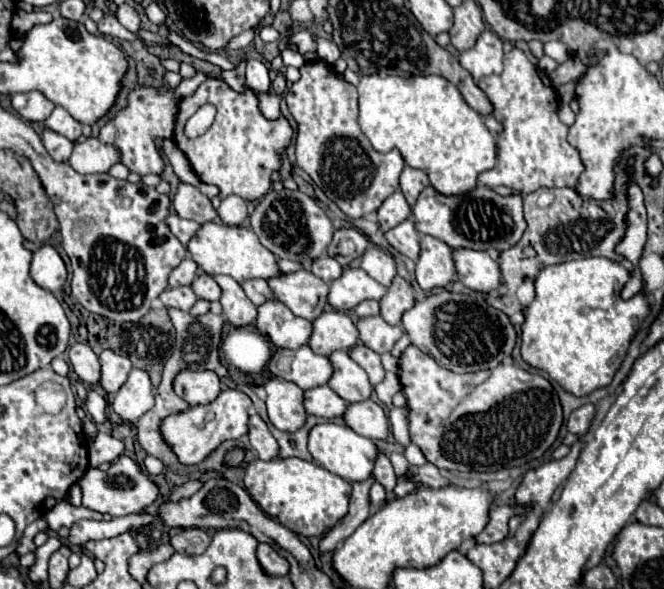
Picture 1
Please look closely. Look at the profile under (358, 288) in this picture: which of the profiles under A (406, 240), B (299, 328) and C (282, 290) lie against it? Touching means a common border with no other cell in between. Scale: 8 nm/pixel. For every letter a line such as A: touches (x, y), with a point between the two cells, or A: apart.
A: apart
B: apart
C: touches (327, 293)

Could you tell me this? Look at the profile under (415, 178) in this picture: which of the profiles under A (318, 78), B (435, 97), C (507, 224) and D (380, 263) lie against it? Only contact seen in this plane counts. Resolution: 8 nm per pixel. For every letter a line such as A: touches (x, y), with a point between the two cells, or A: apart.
A: touches (399, 177)
B: touches (421, 170)
C: touches (418, 195)
D: apart

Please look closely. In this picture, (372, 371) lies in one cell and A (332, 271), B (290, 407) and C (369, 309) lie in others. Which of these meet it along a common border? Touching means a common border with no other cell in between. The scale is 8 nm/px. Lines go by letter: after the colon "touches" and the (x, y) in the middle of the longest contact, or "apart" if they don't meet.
A: apart
B: apart
C: apart

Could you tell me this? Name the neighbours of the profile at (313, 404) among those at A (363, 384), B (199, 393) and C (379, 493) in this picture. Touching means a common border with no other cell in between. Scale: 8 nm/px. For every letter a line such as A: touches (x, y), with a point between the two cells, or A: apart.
A: touches (337, 394)
B: apart
C: apart

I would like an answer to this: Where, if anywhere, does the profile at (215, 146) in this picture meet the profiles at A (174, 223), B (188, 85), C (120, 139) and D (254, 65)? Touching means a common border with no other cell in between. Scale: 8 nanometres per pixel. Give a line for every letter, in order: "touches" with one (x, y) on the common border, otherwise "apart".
A: apart
B: touches (194, 90)
C: touches (175, 117)
D: touches (252, 89)

